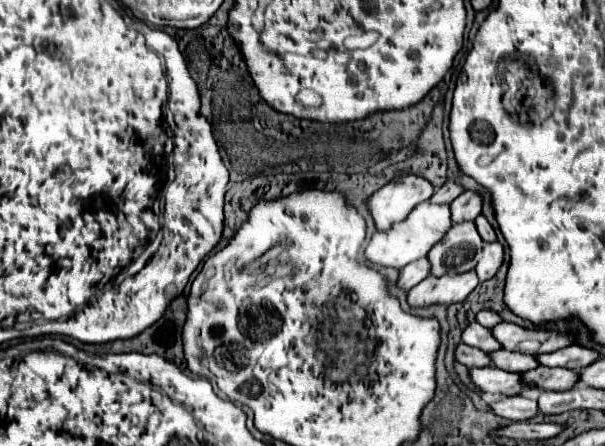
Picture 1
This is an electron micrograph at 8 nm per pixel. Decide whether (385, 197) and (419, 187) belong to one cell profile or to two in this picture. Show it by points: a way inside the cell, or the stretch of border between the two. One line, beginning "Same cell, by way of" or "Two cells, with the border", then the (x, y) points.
Same cell, by way of (402, 194)

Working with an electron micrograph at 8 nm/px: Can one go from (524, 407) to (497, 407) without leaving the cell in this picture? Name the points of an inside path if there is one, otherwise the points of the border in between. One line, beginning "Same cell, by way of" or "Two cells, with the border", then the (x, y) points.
Same cell, by way of (510, 404)

